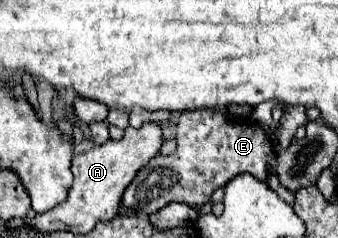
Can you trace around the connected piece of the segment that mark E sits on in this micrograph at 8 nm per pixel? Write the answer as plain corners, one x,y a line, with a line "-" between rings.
191,110
183,112
177,122
177,150
171,156
157,154
151,158
127,186
121,206
153,214
171,202
183,202
189,206
203,206
211,194
225,186
233,176
249,172
259,180
267,180
267,158
273,150
265,132
253,124
229,124
221,110

